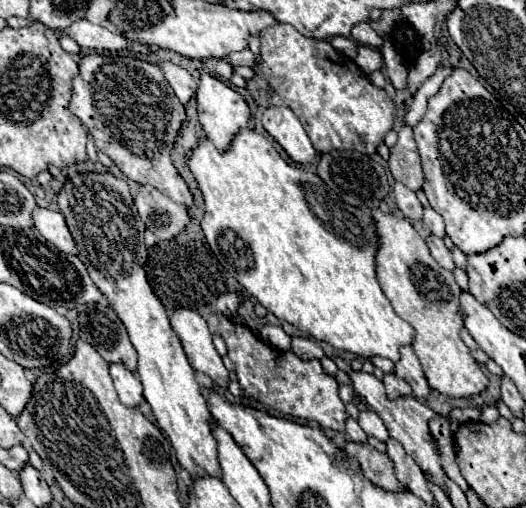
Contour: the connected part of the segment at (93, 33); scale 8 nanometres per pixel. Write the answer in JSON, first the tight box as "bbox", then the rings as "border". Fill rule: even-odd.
{"bbox":[52,19,148,51],"border":[[[78,19],[78,21],[74,21],[72,25],[68,25],[64,29],[52,29],[52,31],[58,37],[62,37],[62,35],[72,37],[82,49],[94,49],[94,51],[104,51],[104,49],[106,51],[120,51],[124,47],[136,49],[136,51],[146,51],[148,49],[148,47],[142,47],[142,45],[126,43],[124,37],[114,35],[112,31],[108,31],[102,25],[92,25],[86,19]]]}

